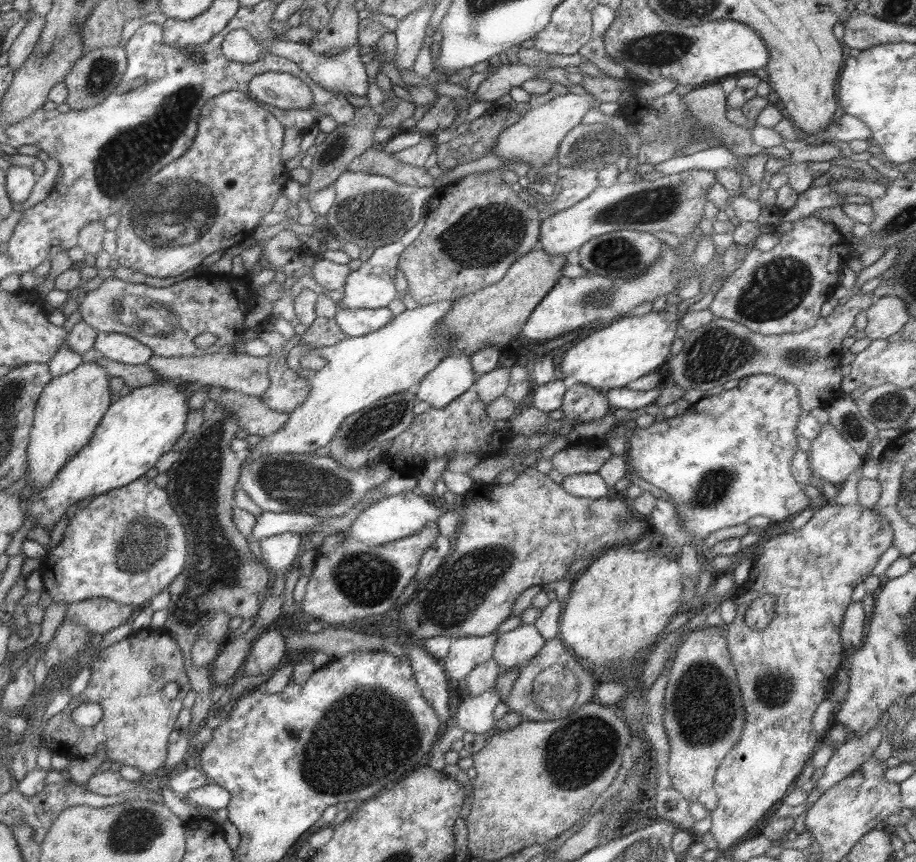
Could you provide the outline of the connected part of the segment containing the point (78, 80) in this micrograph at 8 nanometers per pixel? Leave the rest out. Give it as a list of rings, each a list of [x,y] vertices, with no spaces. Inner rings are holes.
[[[120,44],[93,48],[73,63],[63,83],[67,89],[64,100],[70,109],[81,110],[91,108],[105,100],[105,97],[117,87],[126,69],[126,52]]]

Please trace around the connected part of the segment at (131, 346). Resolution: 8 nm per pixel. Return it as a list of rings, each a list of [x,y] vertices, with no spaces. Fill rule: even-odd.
[[[96,333],[92,348],[109,360],[129,365],[146,364],[152,355],[148,346],[117,333]]]

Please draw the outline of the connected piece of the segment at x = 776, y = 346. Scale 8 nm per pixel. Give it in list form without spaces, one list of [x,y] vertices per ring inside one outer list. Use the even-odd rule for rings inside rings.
[[[871,293],[851,295],[827,316],[819,317],[806,330],[785,334],[754,333],[738,322],[714,317],[711,322],[688,331],[681,351],[667,361],[668,382],[683,389],[709,390],[727,380],[749,375],[773,375],[795,386],[803,413],[828,406],[841,393],[841,340],[853,326],[855,314],[873,304]]]

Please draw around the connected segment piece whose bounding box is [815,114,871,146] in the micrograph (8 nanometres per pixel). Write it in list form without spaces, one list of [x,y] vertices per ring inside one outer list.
[[[843,114],[840,117],[833,118],[829,126],[815,137],[817,141],[835,142],[845,146],[850,140],[866,140],[871,137],[869,128],[863,121],[857,117]]]

